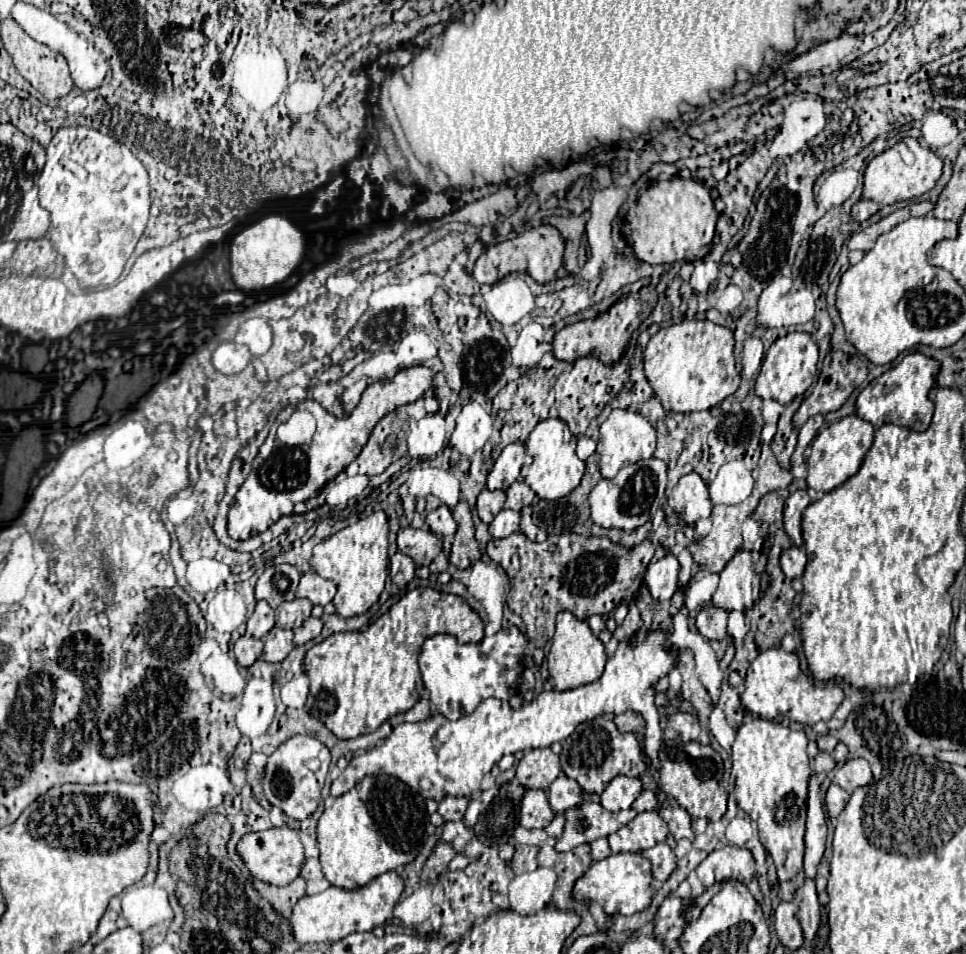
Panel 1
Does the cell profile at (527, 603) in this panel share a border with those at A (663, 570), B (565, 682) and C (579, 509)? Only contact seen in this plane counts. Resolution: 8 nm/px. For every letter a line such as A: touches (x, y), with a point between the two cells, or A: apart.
A: touches (646, 570)
B: touches (568, 611)
C: touches (581, 534)

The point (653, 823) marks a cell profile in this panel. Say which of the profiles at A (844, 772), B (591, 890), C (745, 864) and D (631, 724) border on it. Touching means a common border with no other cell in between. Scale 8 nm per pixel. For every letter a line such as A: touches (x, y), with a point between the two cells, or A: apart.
A: apart
B: touches (626, 851)
C: apart
D: apart

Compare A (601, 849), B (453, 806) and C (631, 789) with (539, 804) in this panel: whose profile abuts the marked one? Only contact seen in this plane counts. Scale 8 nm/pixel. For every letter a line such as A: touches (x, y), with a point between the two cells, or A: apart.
A: apart
B: apart
C: apart

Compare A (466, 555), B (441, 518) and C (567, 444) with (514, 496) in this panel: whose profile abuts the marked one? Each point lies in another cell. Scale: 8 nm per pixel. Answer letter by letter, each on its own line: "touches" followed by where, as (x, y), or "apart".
A: apart
B: apart
C: touches (529, 487)

